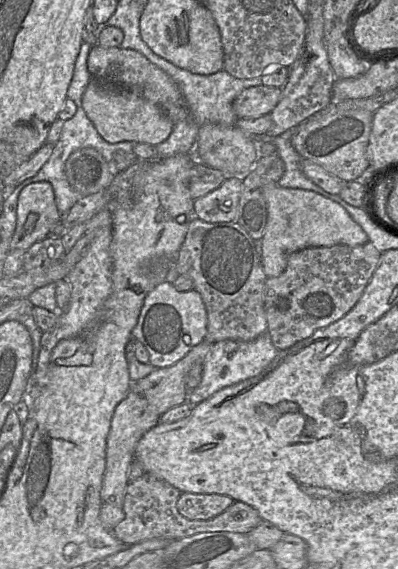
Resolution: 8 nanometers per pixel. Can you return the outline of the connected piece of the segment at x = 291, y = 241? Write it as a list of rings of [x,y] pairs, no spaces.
[[[267,184],[263,187],[267,205],[267,223],[262,241],[261,263],[267,277],[278,277],[286,269],[288,257],[297,251],[314,247],[335,245],[360,246],[369,241],[367,234],[338,203],[313,191],[283,188],[279,184]]]

